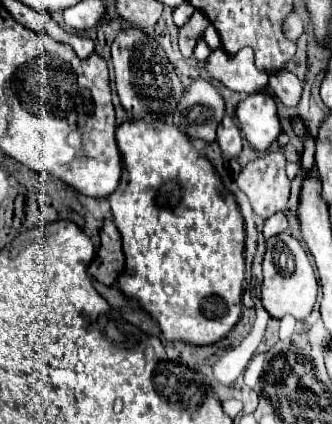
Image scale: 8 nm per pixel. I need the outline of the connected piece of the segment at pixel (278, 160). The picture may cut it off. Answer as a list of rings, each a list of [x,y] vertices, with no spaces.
[[[274,151],[250,161],[238,175],[238,187],[248,195],[254,213],[262,219],[286,209],[290,179],[286,177],[284,167],[284,155]]]

